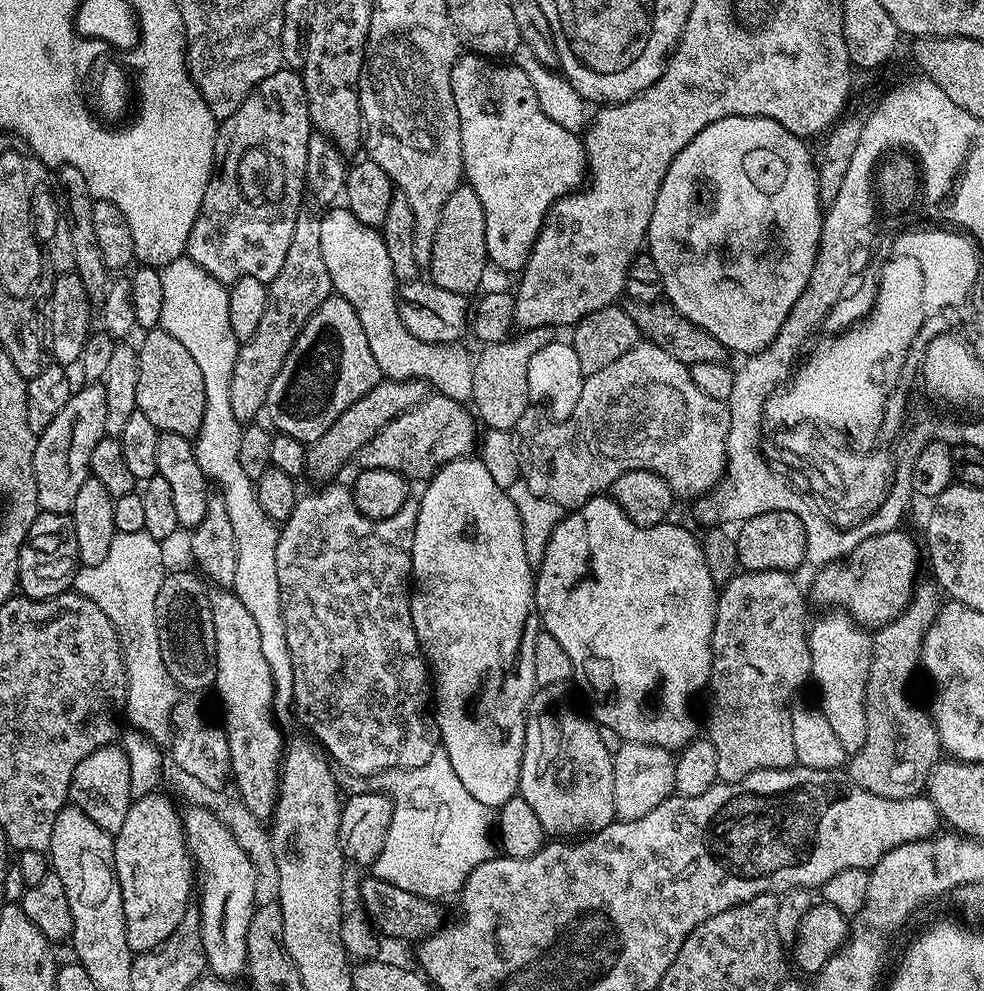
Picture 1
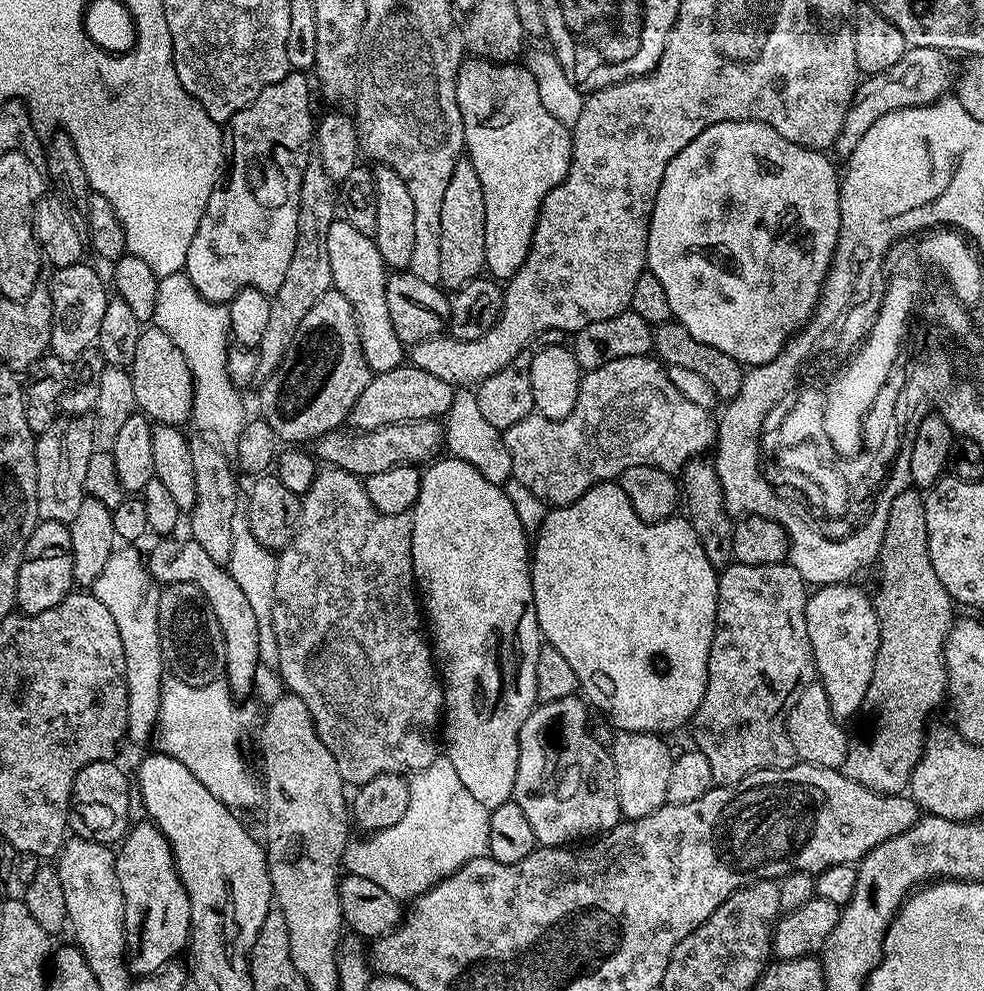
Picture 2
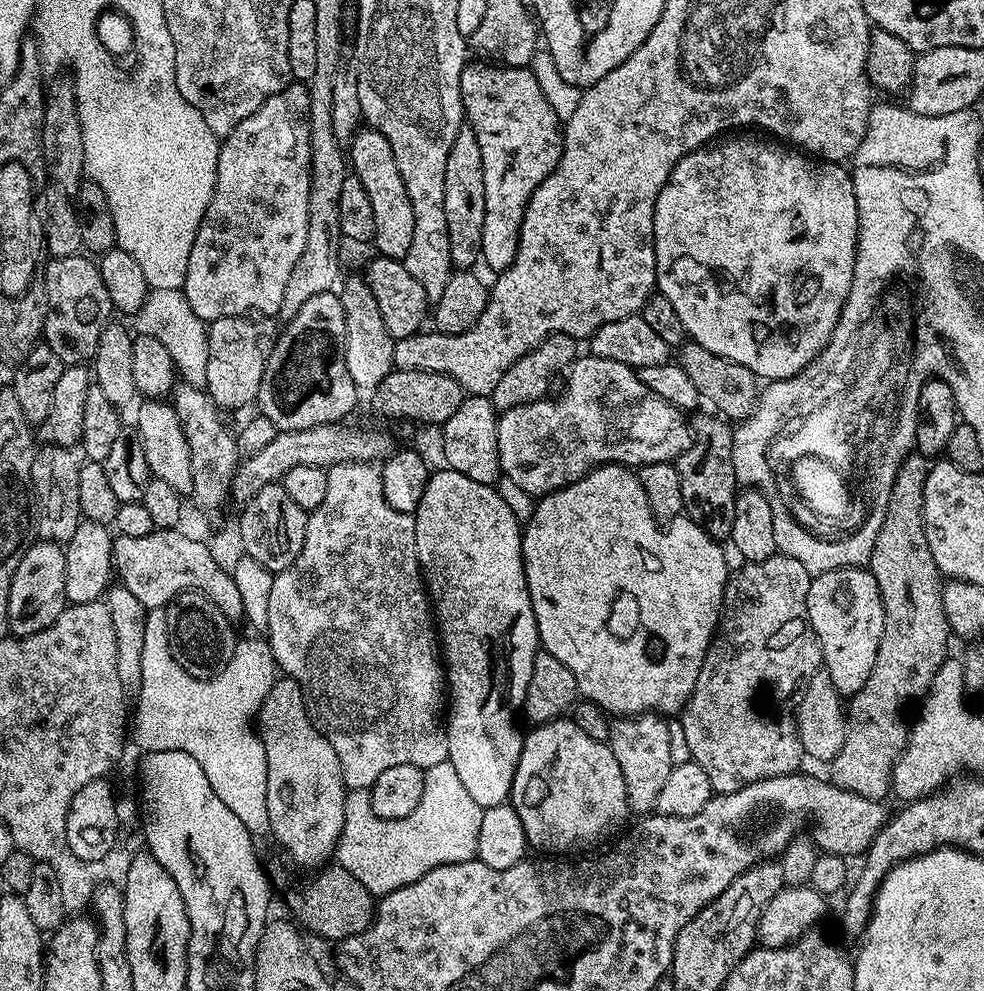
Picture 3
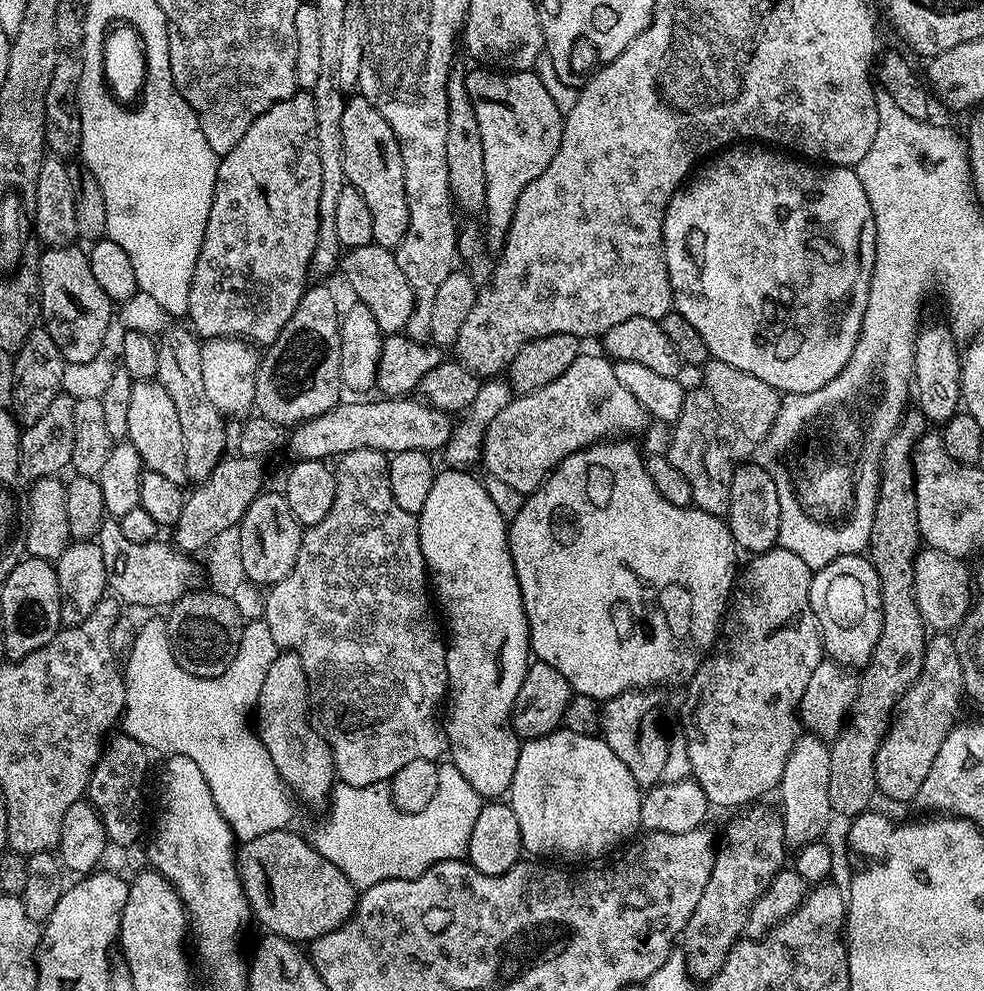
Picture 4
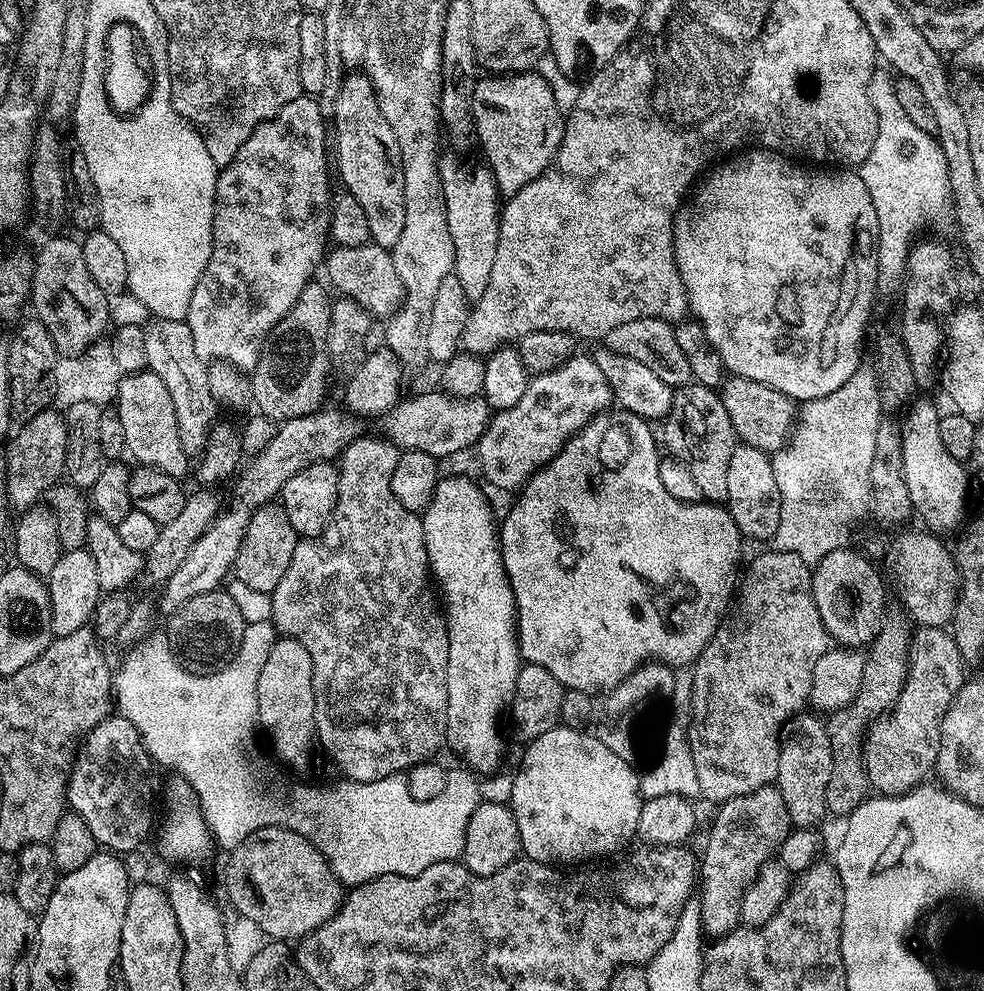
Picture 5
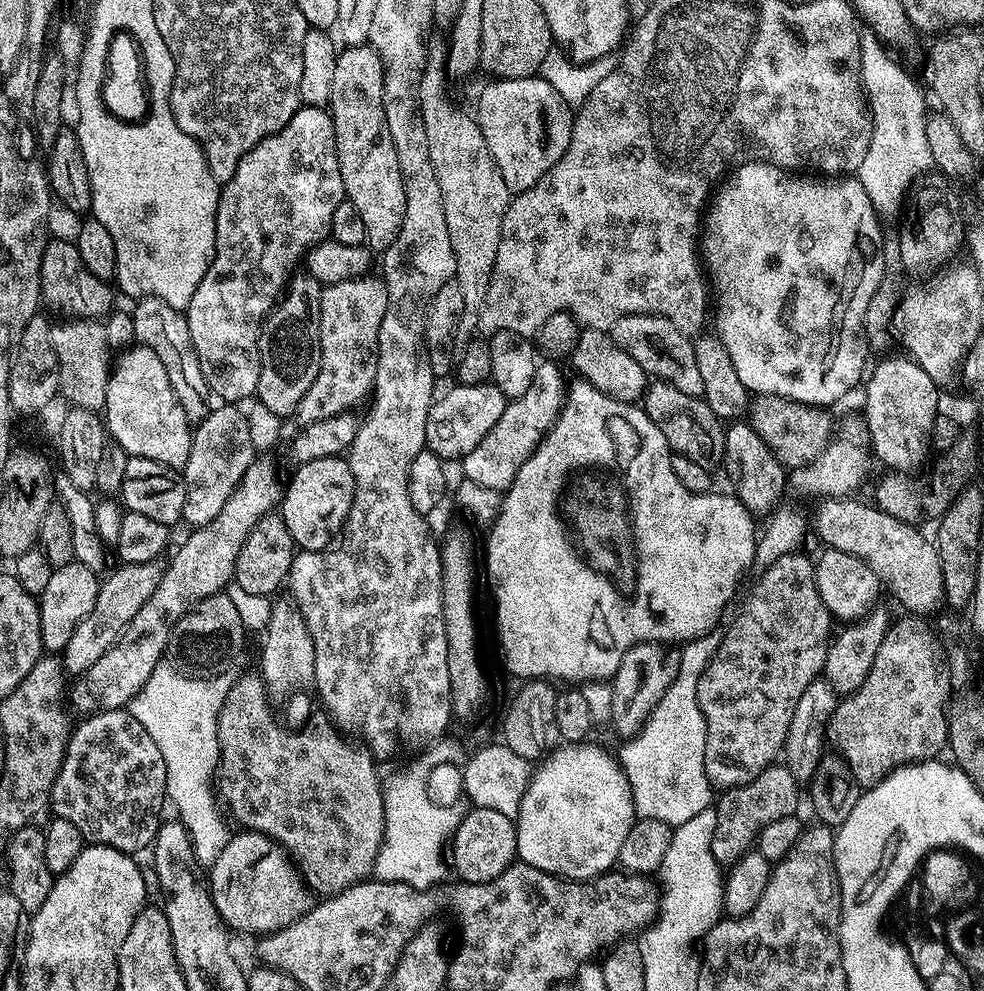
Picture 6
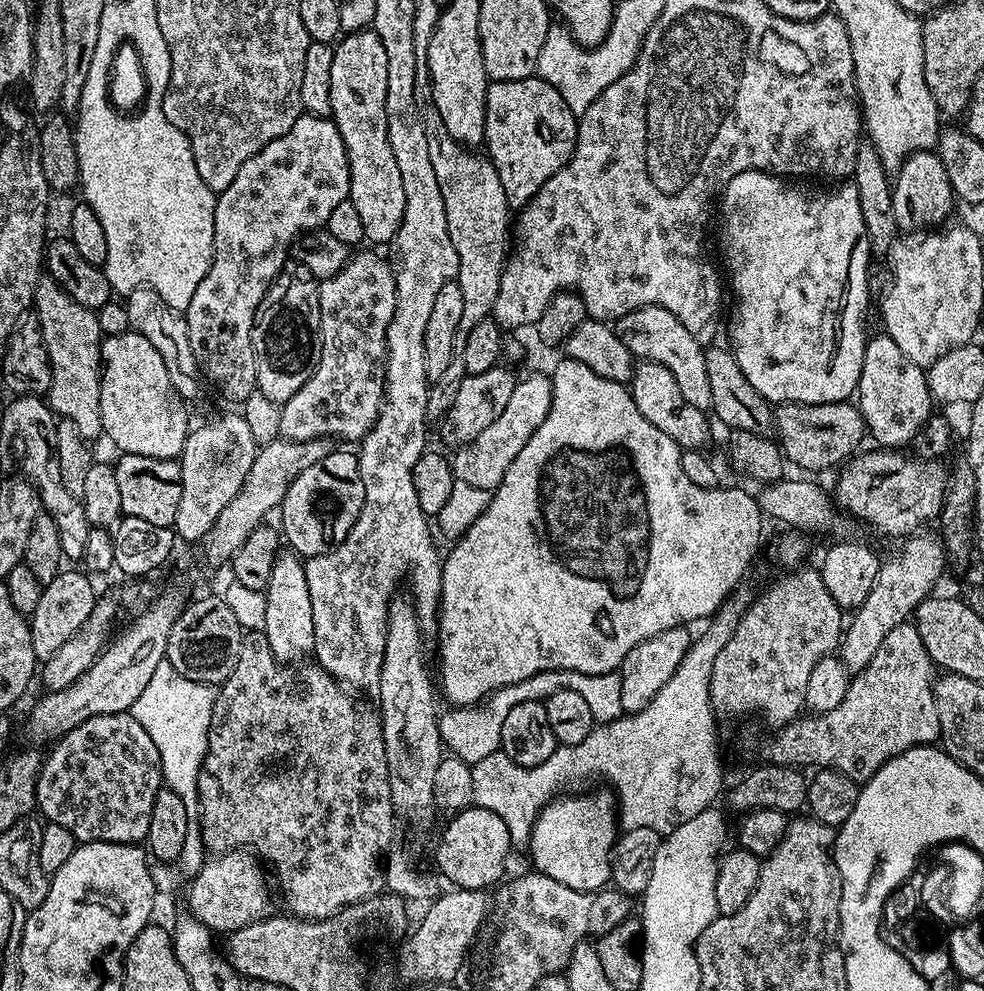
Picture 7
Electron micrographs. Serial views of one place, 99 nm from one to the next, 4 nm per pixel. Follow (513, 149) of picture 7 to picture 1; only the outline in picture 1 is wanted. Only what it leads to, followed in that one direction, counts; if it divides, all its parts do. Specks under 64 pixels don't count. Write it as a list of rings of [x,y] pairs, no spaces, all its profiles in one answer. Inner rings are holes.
[[[457,55],[450,86],[460,119],[463,179],[484,207],[489,265],[519,274],[552,203],[572,195],[585,183],[588,157],[583,139],[546,118],[530,78],[511,62]]]

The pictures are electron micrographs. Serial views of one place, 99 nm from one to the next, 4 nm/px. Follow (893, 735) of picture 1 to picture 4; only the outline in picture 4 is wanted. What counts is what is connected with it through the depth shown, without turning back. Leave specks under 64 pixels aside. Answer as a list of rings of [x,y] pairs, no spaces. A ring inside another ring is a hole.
[[[901,420],[890,438],[886,438],[880,459],[880,489],[866,552],[880,579],[884,621],[882,634],[872,651],[872,661],[863,669],[864,677],[859,677],[850,719],[830,744],[830,806],[837,817],[859,816],[871,805],[868,803],[872,796],[877,795],[876,755],[888,732],[896,705],[900,703],[905,690],[918,678],[924,661],[926,625],[914,598],[914,562],[916,553],[922,547],[912,465],[912,451],[922,435],[921,421],[916,420]]]

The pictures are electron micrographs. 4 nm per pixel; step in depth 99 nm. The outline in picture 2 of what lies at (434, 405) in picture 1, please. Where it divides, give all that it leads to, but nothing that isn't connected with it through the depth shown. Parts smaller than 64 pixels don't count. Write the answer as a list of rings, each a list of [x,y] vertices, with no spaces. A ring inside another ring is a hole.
[[[410,420],[407,424],[391,424],[373,432],[356,432],[352,437],[348,437],[344,430],[337,430],[315,441],[314,452],[321,461],[324,459],[325,465],[361,478],[382,474],[382,470],[397,466],[424,466],[437,455],[435,452],[444,440],[444,432],[438,425],[436,420]]]

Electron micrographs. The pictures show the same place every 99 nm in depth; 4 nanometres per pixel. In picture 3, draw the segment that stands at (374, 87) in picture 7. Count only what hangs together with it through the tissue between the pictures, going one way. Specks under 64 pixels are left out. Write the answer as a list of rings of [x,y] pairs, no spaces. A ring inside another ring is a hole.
[[[361,127],[350,141],[350,168],[358,182],[362,182],[366,194],[370,194],[370,206],[374,210],[372,244],[375,251],[386,258],[403,261],[406,254],[410,254],[410,241],[414,239],[414,206],[410,206],[410,194],[406,194],[406,182],[402,182],[394,150],[390,150],[390,142],[386,142],[379,130]]]

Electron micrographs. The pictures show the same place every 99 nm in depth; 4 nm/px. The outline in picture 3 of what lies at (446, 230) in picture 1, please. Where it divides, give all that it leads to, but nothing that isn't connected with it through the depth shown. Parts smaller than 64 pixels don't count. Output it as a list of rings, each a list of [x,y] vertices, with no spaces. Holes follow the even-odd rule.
[[[470,127],[458,130],[446,158],[446,230],[450,230],[450,258],[456,270],[468,270],[481,259],[482,222],[486,218],[486,182],[482,178],[482,149]]]

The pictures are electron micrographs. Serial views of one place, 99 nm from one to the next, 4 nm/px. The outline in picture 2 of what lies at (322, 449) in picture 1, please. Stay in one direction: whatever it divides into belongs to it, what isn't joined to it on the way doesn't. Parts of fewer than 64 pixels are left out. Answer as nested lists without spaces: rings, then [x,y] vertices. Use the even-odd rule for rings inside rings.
[[[401,366],[394,370],[377,372],[372,381],[358,394],[358,402],[350,410],[347,423],[353,424],[356,432],[373,432],[379,428],[385,428],[391,424],[407,424],[410,420],[436,420],[447,417],[452,408],[453,385],[442,382],[442,378],[434,378],[434,374],[426,374],[426,370],[411,366]]]

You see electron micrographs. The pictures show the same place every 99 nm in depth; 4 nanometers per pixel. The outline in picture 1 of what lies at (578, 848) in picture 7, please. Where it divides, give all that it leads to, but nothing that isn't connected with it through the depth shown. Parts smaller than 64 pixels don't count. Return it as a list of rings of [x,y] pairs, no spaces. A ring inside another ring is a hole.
[[[544,704],[528,714],[518,795],[530,802],[545,833],[556,838],[601,832],[616,820],[613,756],[602,746],[597,725],[585,716],[568,704]]]

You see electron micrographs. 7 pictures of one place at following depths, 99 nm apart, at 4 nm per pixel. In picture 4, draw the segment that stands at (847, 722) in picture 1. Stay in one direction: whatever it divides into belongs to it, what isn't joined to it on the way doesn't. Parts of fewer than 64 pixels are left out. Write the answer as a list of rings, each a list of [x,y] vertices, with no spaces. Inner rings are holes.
[[[864,554],[843,556],[815,569],[808,597],[820,623],[820,638],[824,641],[825,653],[837,664],[852,670],[867,666],[872,661],[872,651],[882,634],[884,621],[880,579],[871,559]]]

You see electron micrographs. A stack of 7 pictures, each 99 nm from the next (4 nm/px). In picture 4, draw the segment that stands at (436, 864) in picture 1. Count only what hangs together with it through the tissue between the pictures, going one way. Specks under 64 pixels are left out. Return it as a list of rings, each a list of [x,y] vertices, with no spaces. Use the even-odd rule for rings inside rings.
[[[444,762],[440,764],[438,772],[438,794],[430,798],[430,806],[417,812],[404,812],[396,807],[392,800],[392,789],[387,783],[370,786],[337,783],[326,804],[328,817],[325,818],[324,824],[317,826],[316,833],[310,836],[310,840],[320,851],[322,858],[334,862],[334,866],[338,866],[338,870],[342,870],[342,874],[350,878],[357,890],[363,890],[383,880],[412,880],[438,862],[461,859],[467,853],[470,830],[474,830],[474,822],[481,807],[482,797],[474,790],[474,786],[470,786],[470,782],[462,778],[455,764]]]

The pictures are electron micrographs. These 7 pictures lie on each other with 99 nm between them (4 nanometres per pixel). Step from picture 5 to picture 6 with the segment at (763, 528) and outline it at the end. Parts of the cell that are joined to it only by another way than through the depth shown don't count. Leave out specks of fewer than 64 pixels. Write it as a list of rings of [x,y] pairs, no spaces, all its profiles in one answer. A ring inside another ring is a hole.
[[[732,422],[725,427],[722,468],[723,471],[728,471],[729,478],[736,483],[734,489],[736,499],[742,502],[742,506],[746,506],[746,510],[752,513],[753,517],[761,518],[760,516],[764,515],[767,517],[783,501],[780,499],[784,496],[784,484],[786,488],[786,469],[778,462],[770,446],[766,446],[766,442],[758,438],[751,423]]]

